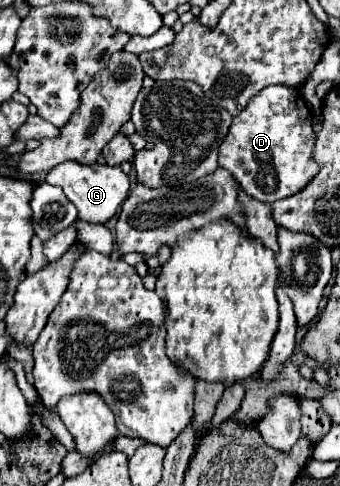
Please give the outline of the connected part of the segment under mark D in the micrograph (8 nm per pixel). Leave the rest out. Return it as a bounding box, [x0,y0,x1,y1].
[218,85,320,203]

